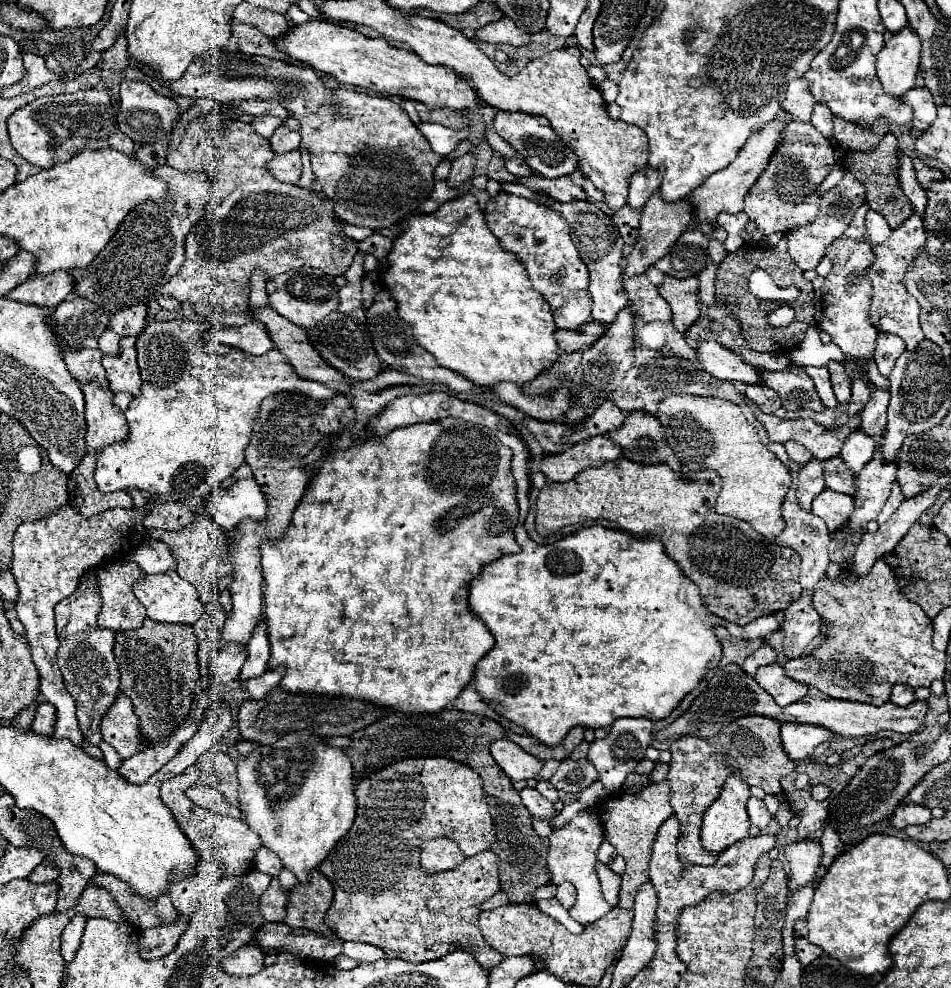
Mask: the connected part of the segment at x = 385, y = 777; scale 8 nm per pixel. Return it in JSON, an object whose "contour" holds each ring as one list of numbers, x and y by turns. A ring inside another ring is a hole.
{"contour":[[407,758,407,760,399,760,399,762,393,762,373,774,369,774,365,780,361,780,357,784,359,788,355,788,355,796,357,796,357,818,353,822,353,828,337,842,337,846,331,850,331,854,327,856,327,860,319,866,319,870,329,878,329,882,333,884,335,888,335,898,333,898,333,906,331,910,327,912,327,918,325,922,329,924,331,930,335,930,335,934,341,938,341,940,355,940,355,942,369,942,377,948,383,948,387,958,403,958,403,960,409,960,409,962,429,962,429,960,437,960,441,956,445,956,447,952,453,952,453,948,463,948,463,952,471,952,473,956,475,954,481,954,481,966,485,970,493,968,495,964,499,964,503,960,503,956,499,952,495,952,481,936,479,932,479,926,477,926,477,916,481,912,481,904,483,900,495,896,499,892,499,878,497,878,497,856,491,854,491,852,479,852,471,858,465,858,463,864,459,864,457,868,453,870,443,870,443,872,435,872,431,876,425,876,425,872,421,870,421,864,419,864,419,852,421,852,421,844,425,840,431,840,431,838,451,838,451,822,493,822,491,818,491,812,489,812,489,806,487,806,487,800,485,800,485,794,483,794,483,784,481,784,481,778,475,774,475,770,471,770,469,766,457,762,457,760,451,760,451,758]]}

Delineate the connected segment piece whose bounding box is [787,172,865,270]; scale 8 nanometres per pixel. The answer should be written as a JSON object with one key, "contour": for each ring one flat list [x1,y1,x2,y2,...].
{"contour":[[845,172,845,176,839,180,839,184,835,188,831,188,831,192,825,192,821,198,821,210,819,216,815,218,815,222,807,224,807,226,799,226,793,228,791,232,787,232,787,250,791,254,791,258,795,260,795,264,801,270,813,270,817,268,819,260,825,256,827,246,837,240,839,236,843,236,847,224,851,222,855,210,865,202,865,186,851,174]]}

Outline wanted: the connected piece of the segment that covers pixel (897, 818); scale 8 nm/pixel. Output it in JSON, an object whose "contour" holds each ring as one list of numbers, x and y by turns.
{"contour":[[899,804,891,818,891,824,903,830,909,824,927,824,931,820,931,810,919,804]]}

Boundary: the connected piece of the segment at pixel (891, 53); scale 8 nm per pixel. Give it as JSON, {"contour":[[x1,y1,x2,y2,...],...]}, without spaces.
{"contour":[[911,28,897,32,877,56,877,74,887,94,901,98,915,88,919,72,919,36]]}

